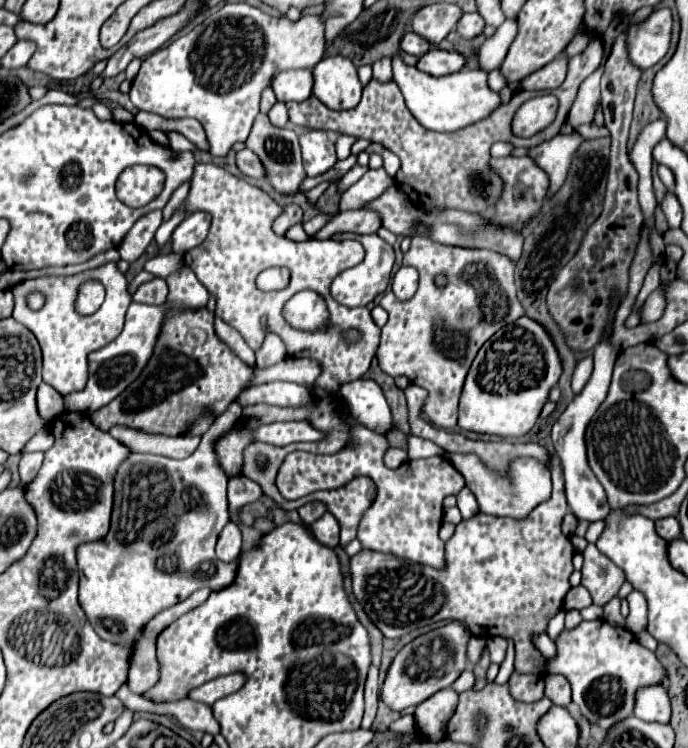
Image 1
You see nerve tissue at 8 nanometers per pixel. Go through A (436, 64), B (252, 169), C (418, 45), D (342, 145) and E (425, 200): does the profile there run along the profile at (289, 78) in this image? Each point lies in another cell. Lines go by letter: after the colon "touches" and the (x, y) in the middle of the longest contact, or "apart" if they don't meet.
A: apart
B: apart
C: apart
D: apart
E: touches (299, 101)

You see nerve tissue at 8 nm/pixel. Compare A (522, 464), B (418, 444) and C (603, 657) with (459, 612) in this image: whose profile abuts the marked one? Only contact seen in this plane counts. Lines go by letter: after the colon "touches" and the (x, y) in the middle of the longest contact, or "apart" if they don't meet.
A: touches (536, 505)
B: touches (430, 440)
C: touches (543, 666)

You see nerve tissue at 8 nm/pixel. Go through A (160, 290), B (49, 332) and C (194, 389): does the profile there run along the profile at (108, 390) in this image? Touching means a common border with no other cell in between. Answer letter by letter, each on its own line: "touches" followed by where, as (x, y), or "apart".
A: touches (148, 303)
B: touches (98, 349)
C: touches (140, 371)

